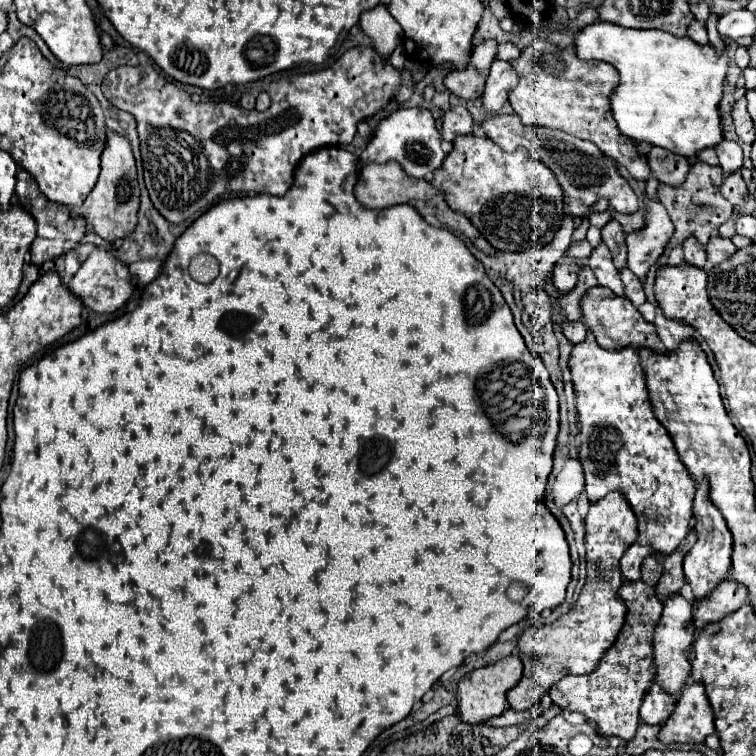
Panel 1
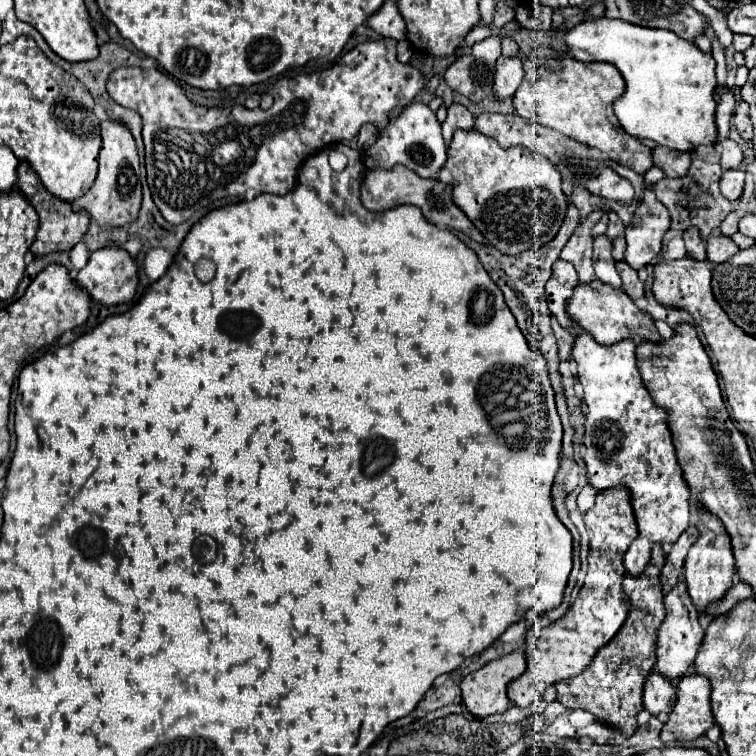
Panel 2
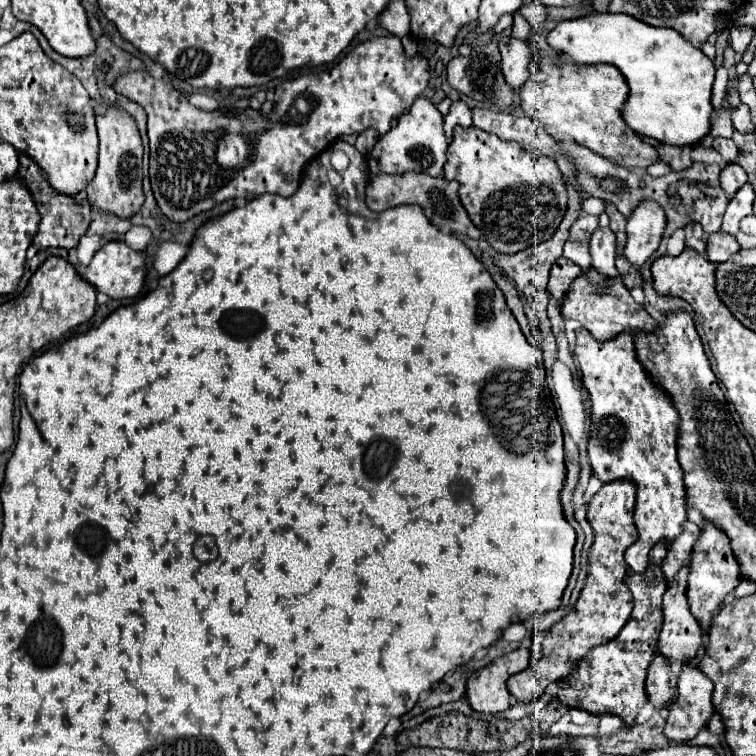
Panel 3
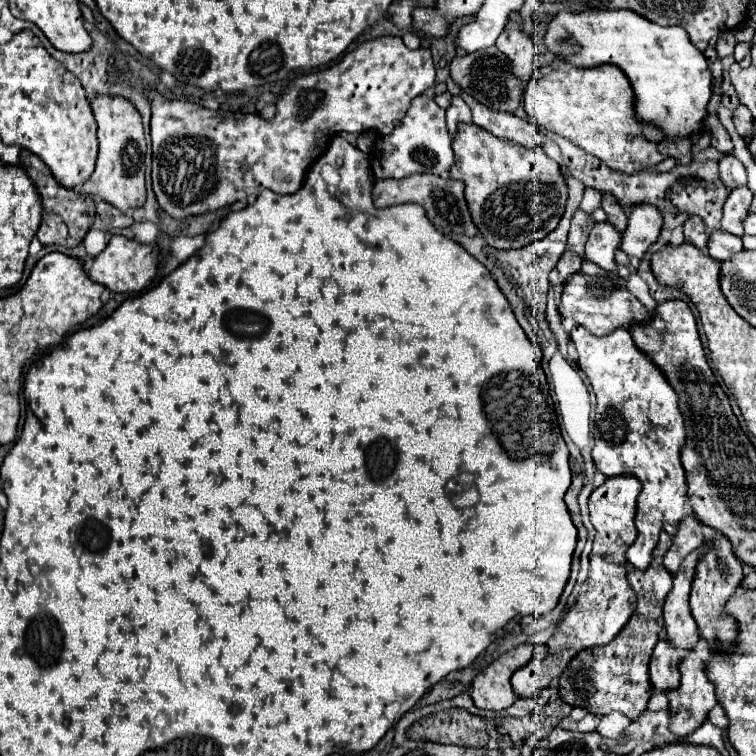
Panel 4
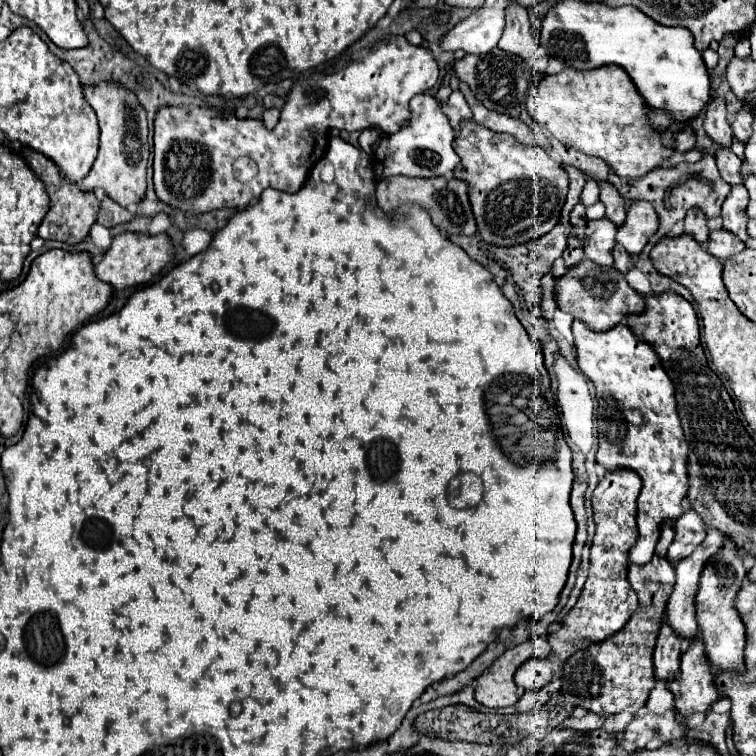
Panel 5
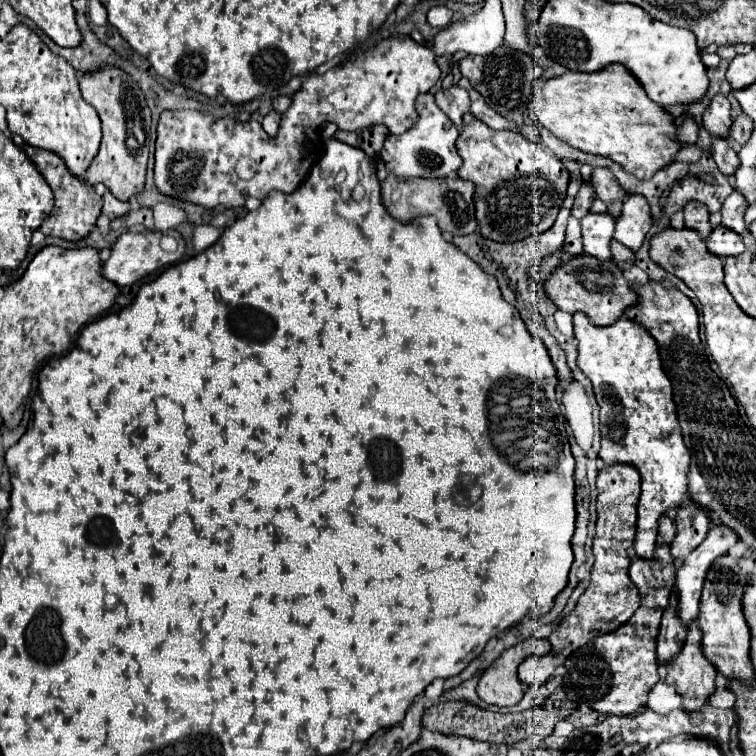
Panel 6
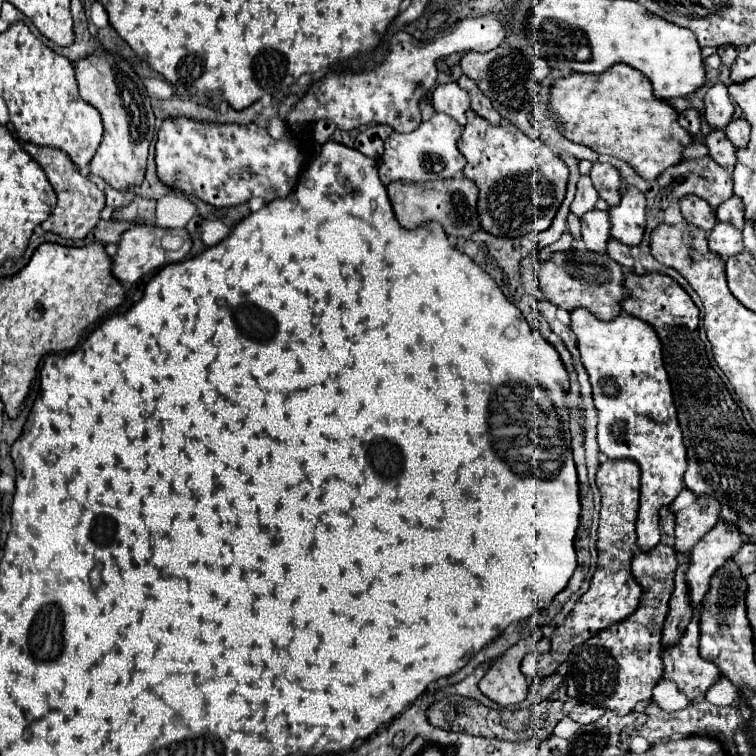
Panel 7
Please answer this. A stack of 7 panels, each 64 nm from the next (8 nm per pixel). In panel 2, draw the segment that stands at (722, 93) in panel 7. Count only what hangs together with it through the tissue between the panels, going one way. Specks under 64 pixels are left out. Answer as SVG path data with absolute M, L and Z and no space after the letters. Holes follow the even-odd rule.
M716 142L714 150L720 154L720 166L724 170L728 168L738 168L742 162L742 150L736 142Z

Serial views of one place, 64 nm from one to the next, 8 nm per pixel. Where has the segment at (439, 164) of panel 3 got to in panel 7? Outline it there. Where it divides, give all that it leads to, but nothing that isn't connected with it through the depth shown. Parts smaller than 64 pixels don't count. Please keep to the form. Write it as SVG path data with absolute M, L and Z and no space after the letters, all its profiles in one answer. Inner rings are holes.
M436 114L432 120L422 122L410 134L390 134L388 140L384 142L384 154L382 154L384 168L380 168L380 180L384 184L390 184L394 180L430 182L430 180L446 180L462 176L466 158L456 148L460 134L462 126L446 114Z

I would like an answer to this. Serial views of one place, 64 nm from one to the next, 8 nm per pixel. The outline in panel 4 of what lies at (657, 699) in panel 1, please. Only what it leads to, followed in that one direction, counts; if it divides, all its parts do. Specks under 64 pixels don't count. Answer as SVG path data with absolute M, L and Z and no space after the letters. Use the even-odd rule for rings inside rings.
M662 638L656 648L654 648L654 656L650 662L650 678L654 684L654 690L666 692L676 688L678 680L680 680L680 672L678 672L678 662L682 658L680 648L676 648L670 640Z

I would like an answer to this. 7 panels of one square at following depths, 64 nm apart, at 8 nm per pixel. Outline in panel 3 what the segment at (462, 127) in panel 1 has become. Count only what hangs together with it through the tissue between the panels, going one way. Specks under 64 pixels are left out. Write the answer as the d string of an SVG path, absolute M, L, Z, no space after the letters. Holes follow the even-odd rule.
M456 100L450 106L450 112L444 116L444 132L446 138L452 138L452 132L456 126L472 126L472 116L470 116L470 108L464 100Z

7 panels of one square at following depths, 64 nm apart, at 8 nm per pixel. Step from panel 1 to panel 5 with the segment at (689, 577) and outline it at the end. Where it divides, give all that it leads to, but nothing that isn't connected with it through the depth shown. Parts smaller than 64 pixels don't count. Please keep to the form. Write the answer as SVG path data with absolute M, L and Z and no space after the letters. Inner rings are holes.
M730 546L722 548L704 568L704 576L700 578L700 588L696 594L696 618L698 628L706 646L706 656L716 670L726 672L746 672L744 666L744 646L746 646L746 630L736 612L736 596L742 588L746 570L742 560L730 550Z

